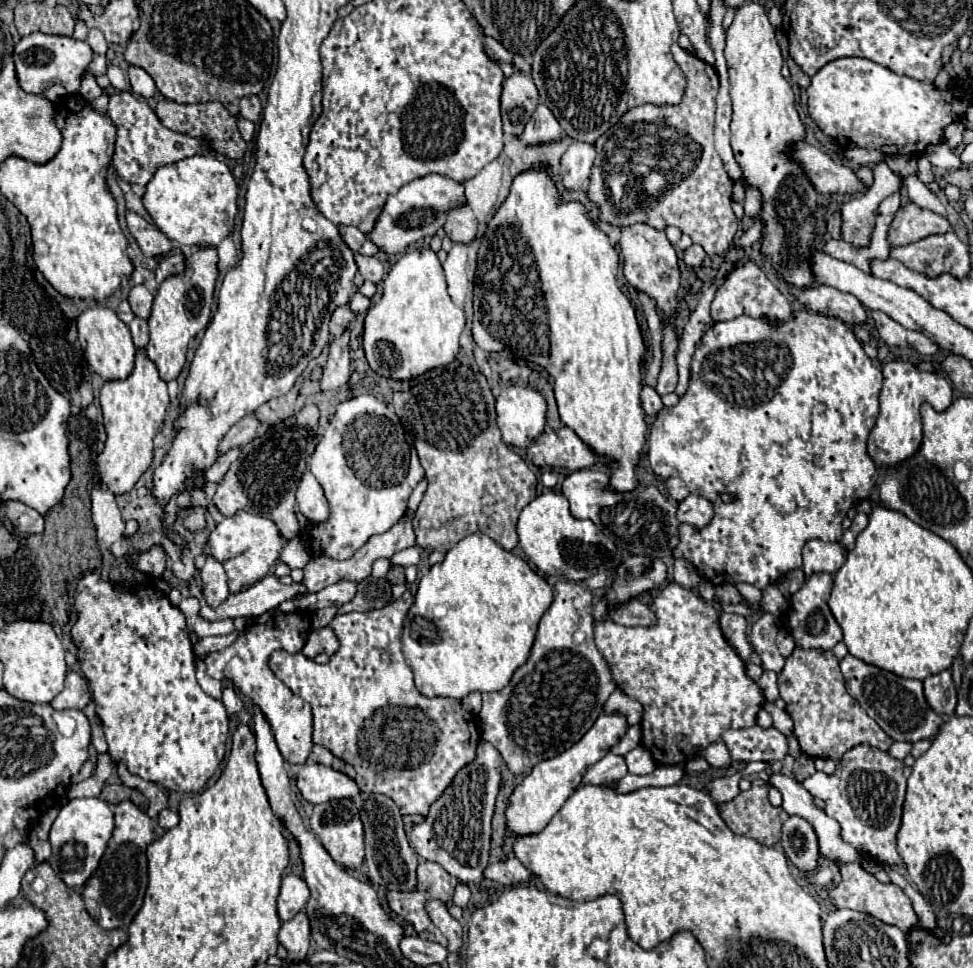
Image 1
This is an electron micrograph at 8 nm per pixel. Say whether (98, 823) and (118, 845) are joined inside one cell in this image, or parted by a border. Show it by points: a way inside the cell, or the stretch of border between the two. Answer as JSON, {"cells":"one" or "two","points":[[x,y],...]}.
{"cells":"two","points":[[92,875],[92,872],[95,872],[99,866],[101,857],[107,848],[108,840],[111,839],[113,829],[115,828],[113,807]]}

